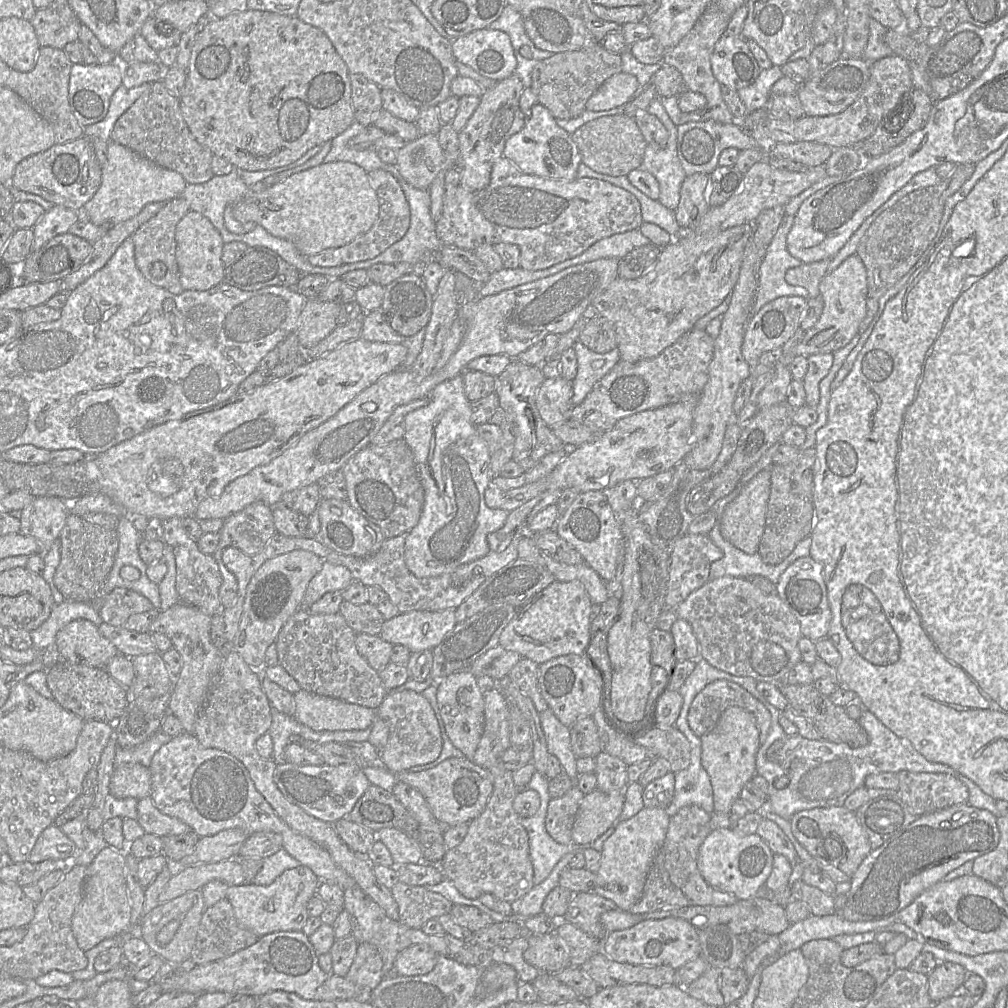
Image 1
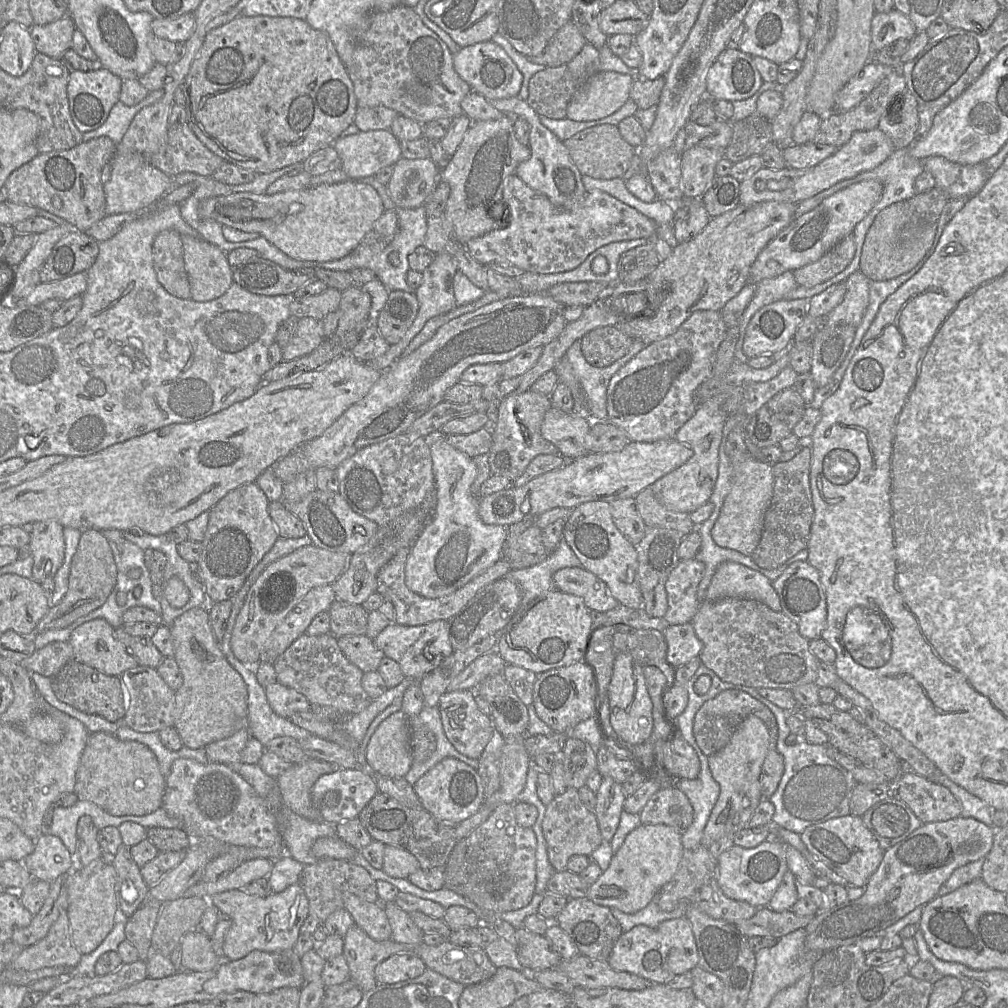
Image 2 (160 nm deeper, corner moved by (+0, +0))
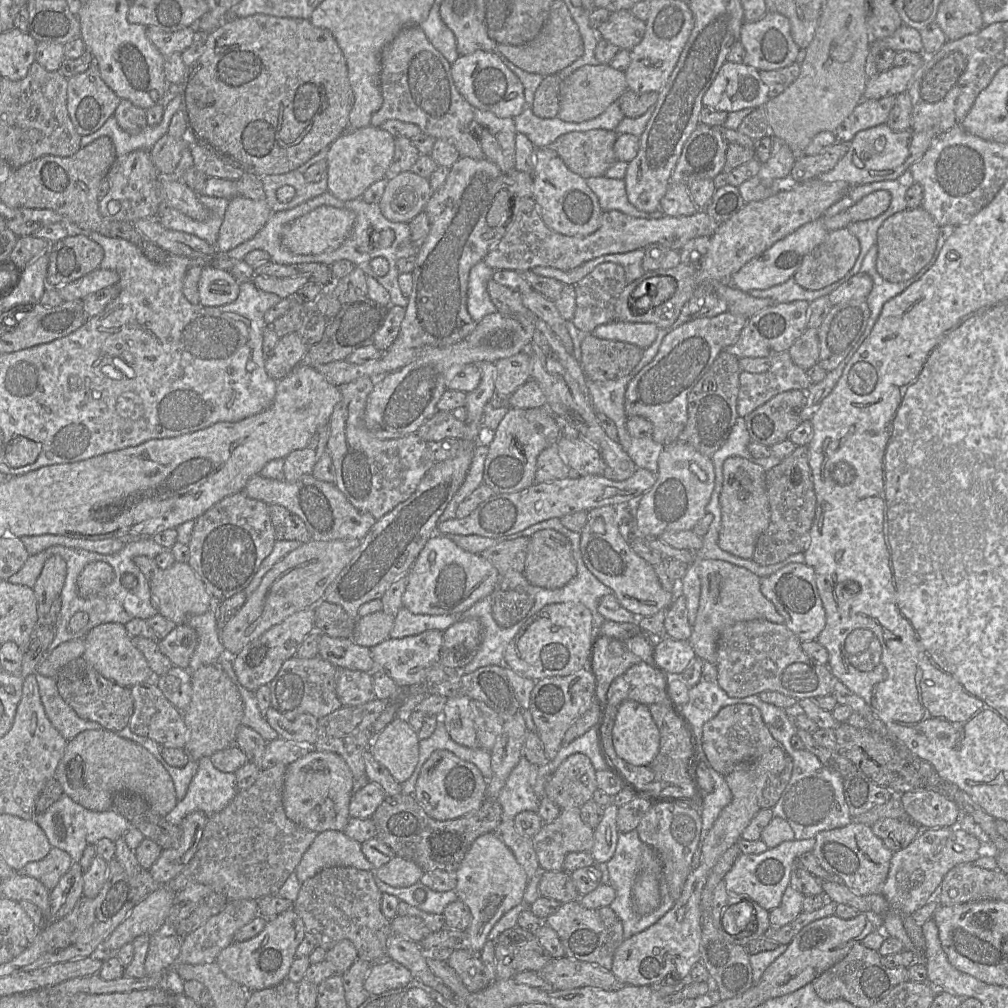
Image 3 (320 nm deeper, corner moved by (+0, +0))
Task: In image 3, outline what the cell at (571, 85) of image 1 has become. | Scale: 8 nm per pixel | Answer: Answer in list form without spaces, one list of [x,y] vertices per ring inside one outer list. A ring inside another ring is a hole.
[[[558,74],[544,76],[535,91],[530,109],[541,118],[555,118],[559,112],[559,92],[562,79]]]

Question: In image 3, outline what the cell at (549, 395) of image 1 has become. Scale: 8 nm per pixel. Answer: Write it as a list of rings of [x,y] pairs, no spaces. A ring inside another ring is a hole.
[[[560,436],[555,445],[567,465],[580,476],[603,474],[603,462],[599,452],[581,437]]]

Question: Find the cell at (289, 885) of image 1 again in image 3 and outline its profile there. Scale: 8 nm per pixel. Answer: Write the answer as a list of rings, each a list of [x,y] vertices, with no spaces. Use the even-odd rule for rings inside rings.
[[[289,910],[267,921],[265,928],[252,939],[233,941],[218,955],[216,962],[226,976],[241,985],[247,992],[263,990],[278,985],[287,978],[296,958],[296,950],[305,935],[303,921]]]

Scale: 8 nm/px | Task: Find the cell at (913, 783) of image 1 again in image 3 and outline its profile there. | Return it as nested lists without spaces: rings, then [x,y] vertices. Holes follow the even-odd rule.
[[[929,788],[898,796],[910,819],[922,829],[957,826],[962,816],[962,811],[953,800]]]

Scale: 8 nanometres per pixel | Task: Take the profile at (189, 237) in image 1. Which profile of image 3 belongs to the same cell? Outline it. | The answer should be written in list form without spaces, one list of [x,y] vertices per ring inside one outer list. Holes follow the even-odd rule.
[[[205,263],[198,282],[201,305],[222,306],[233,302],[239,295],[239,282],[227,270]]]

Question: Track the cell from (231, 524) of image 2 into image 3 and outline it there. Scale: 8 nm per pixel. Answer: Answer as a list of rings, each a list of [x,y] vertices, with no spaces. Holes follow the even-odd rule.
[[[242,491],[226,496],[195,520],[188,543],[188,564],[205,584],[206,590],[216,600],[227,599],[243,591],[258,571],[262,561],[270,554],[276,541],[269,516],[268,505],[246,496]]]

